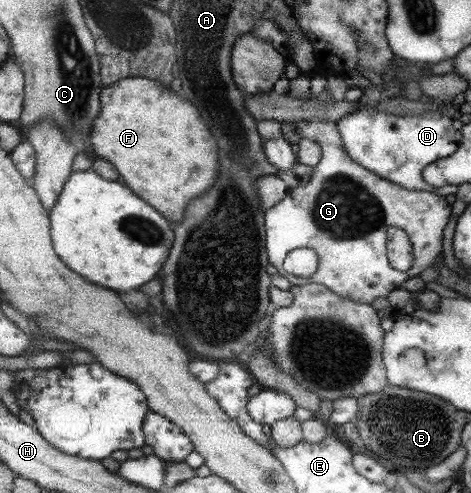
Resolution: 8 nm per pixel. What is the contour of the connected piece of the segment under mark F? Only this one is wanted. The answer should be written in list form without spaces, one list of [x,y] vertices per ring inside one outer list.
[[[127,77],[119,85],[111,85],[103,89],[103,115],[93,122],[91,127],[92,153],[107,160],[119,169],[119,175],[125,179],[139,197],[151,201],[155,209],[163,209],[161,213],[171,217],[172,223],[183,221],[183,209],[195,197],[203,195],[217,179],[219,169],[219,149],[214,134],[210,132],[201,111],[181,93],[177,94],[170,87],[161,85],[159,81],[143,77]]]

